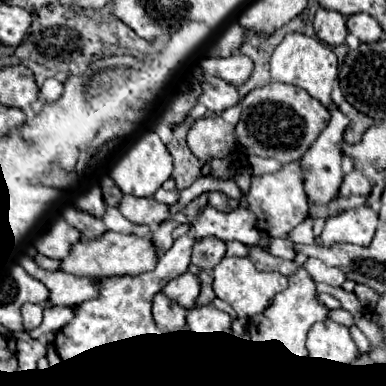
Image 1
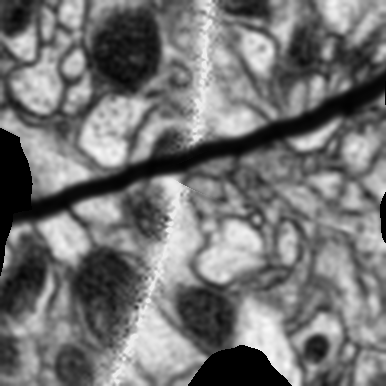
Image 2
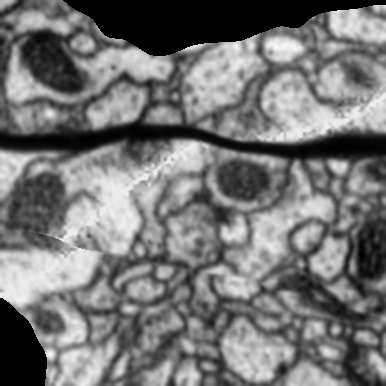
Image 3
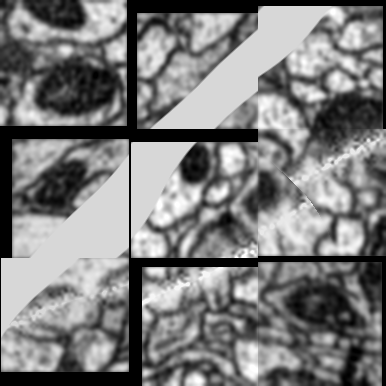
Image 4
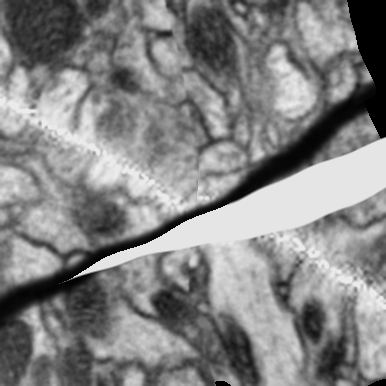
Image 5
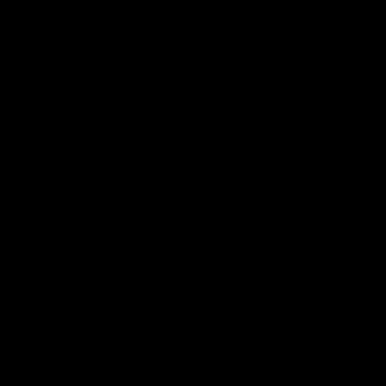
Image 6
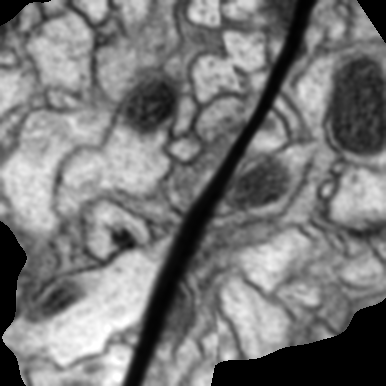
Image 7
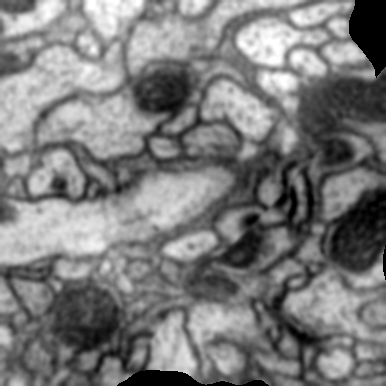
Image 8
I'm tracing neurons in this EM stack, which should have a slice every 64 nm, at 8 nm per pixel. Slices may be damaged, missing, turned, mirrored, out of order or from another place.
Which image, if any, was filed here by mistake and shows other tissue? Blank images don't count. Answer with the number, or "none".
none

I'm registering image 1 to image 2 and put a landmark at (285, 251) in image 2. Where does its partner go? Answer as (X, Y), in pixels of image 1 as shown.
(138, 210)

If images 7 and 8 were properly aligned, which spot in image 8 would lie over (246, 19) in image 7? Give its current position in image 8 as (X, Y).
(272, 93)

